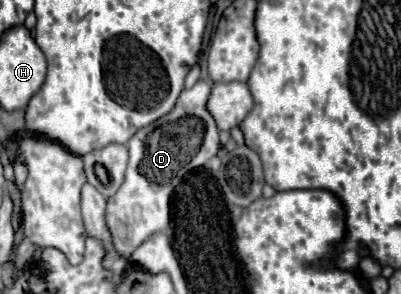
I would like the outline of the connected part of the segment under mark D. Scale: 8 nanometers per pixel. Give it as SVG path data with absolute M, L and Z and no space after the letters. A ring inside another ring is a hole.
M198 80L190 90L182 90L172 112L152 122L150 126L140 128L140 132L136 132L136 136L132 136L128 142L130 162L126 180L116 196L108 198L106 206L108 228L116 240L116 250L124 258L130 258L134 248L138 248L148 236L168 228L172 190L190 170L204 166L210 158L216 156L220 148L218 126L206 108L210 92L212 82Z

